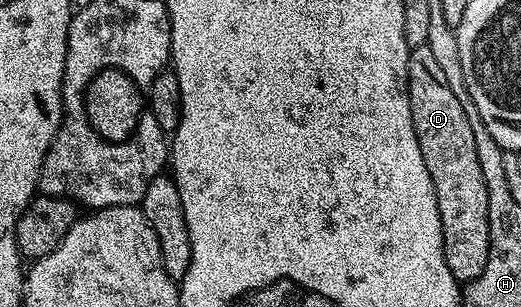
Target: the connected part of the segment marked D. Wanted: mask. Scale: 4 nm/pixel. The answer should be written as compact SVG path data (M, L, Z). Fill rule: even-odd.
M428 44L412 47L409 51L409 103L419 152L423 152L423 164L427 164L431 184L435 184L447 268L451 268L451 276L455 276L458 283L471 283L481 275L483 268L487 268L487 184L483 184L479 156L475 156L475 134L471 132L467 112L463 112L459 96L451 92L447 75Z

